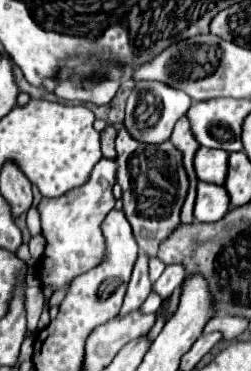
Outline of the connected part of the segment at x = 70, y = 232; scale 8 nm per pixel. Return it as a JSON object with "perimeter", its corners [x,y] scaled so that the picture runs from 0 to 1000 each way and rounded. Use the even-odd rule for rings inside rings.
{"perimeter":[[[410,426],[371,458],[355,496],[291,507],[235,534],[171,534],[155,544],[163,609],[187,642],[187,668],[163,695],[163,728],[155,728],[171,771],[203,765],[211,782],[227,782],[275,755],[291,755],[291,744],[315,744],[323,733],[347,733],[410,706],[426,679],[418,679],[418,636],[402,625],[402,598],[458,555],[450,534],[458,491],[466,491],[466,437],[450,426]]]}

